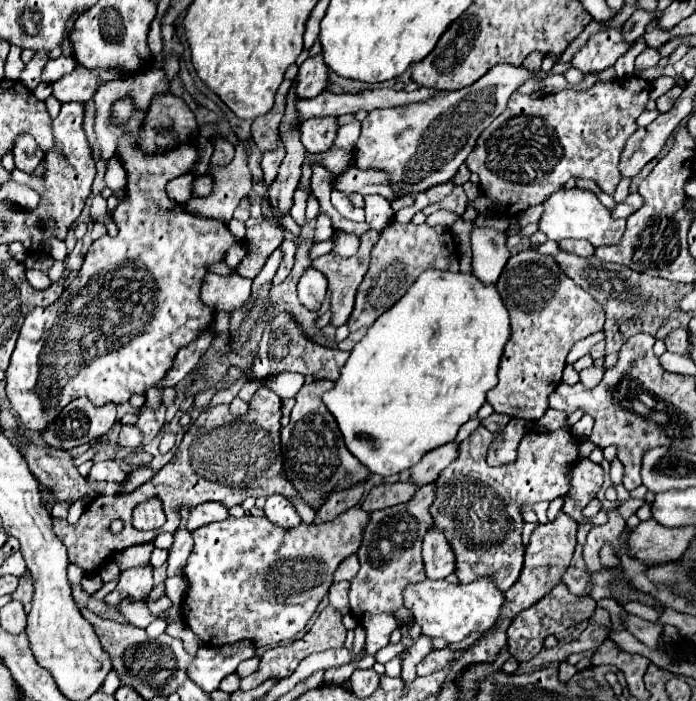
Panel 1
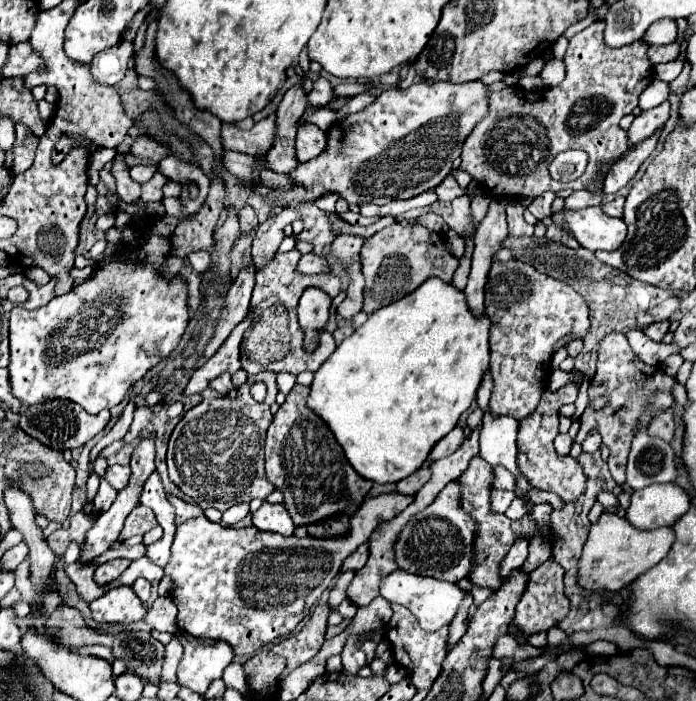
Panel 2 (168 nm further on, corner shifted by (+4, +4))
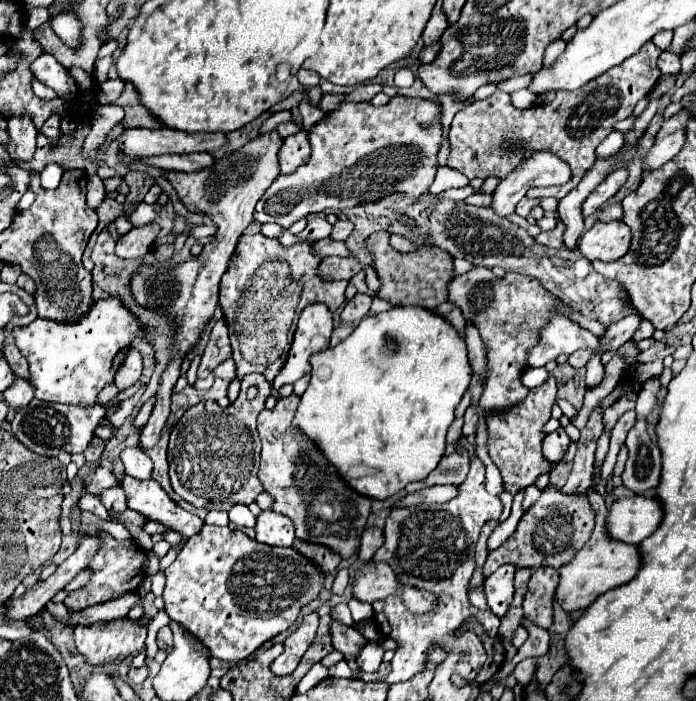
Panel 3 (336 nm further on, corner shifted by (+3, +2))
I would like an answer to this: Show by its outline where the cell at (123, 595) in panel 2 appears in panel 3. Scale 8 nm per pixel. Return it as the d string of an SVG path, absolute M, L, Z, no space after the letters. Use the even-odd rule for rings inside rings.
M129 616L115 620L99 620L91 626L75 628L77 650L89 664L123 660L145 646L147 628Z

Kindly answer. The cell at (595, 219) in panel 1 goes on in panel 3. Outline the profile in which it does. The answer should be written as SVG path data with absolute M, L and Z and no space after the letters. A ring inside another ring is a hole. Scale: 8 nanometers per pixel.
M597 220L591 230L583 232L577 250L589 260L617 260L629 250L631 230L621 220L617 222L601 222Z

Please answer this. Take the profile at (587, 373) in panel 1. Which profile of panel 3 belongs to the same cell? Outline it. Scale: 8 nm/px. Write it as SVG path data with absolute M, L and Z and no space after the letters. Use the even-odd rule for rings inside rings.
M549 376L543 386L531 390L531 394L523 400L523 406L515 406L511 414L495 414L487 418L489 428L489 456L495 466L501 470L503 486L507 492L515 494L517 490L531 486L541 474L549 474L553 462L543 456L543 428L551 418L551 408L557 404L557 388L559 382Z

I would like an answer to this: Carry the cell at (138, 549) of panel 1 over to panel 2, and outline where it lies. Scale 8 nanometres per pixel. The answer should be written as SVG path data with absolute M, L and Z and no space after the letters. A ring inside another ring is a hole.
M138 578L138 580L132 584L132 588L134 588L136 596L138 596L138 598L142 598L142 602L150 598L150 588L152 588L152 586L150 586L150 582L145 578Z

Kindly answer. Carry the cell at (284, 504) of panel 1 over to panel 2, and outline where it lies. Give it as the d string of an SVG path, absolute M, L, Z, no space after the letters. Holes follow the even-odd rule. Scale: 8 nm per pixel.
M264 502L256 512L252 512L252 524L264 532L276 532L282 536L292 536L294 532L294 524L284 504Z

